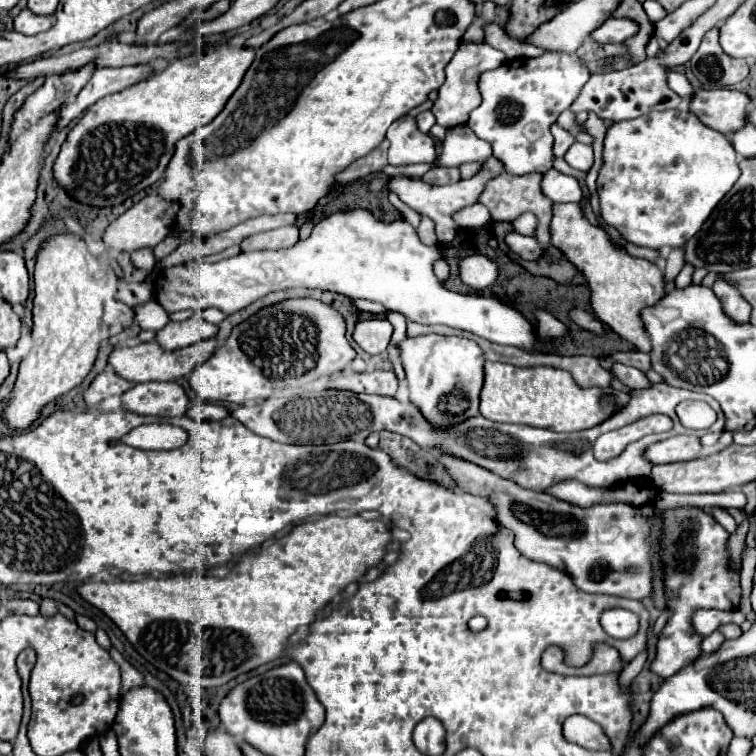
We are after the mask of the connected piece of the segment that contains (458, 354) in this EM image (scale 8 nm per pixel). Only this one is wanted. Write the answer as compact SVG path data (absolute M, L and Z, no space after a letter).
M418 335L404 339L398 347L406 371L410 401L422 409L432 425L446 427L480 415L478 395L484 383L484 351L476 341L444 335Z

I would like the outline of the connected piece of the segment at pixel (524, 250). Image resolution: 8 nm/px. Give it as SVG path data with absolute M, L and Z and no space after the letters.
M508 233L506 243L508 243L508 247L510 247L514 253L518 253L520 257L530 259L530 261L536 261L536 259L540 259L540 257L546 253L546 247L540 245L536 237L526 237L526 235L518 235L518 233Z

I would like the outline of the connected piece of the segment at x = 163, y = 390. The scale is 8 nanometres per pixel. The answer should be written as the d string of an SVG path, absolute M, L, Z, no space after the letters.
M138 383L122 395L122 409L136 415L178 417L186 413L186 393L178 383Z

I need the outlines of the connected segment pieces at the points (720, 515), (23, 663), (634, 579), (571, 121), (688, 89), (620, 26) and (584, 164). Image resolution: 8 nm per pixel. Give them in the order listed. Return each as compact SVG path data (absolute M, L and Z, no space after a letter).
M712 506L709 508L709 511L729 534L732 534L737 529L735 520L724 508Z
M26 649L18 655L18 661L16 661L16 667L18 667L18 675L22 679L22 691L28 693L28 677L30 677L30 671L34 667L34 661L36 661L36 655L32 649Z
M440 455L440 461L450 469L452 477L468 493L484 493L496 503L500 527L512 529L516 547L528 559L544 561L552 567L556 563L568 571L574 583L588 593L608 593L630 599L644 599L652 595L654 548L651 534L654 509L635 507L626 503L604 503L588 509L556 501L546 493L522 489L514 481L504 481L474 463L460 461L458 457Z
M566 109L566 111L558 117L558 123L574 135L584 132L582 123L578 123L578 121L576 121L576 113L574 113L574 111L570 113L570 109Z
M669 71L667 84L669 88L680 95L680 97L692 98L695 93L695 89L692 87L686 76L678 71Z
M612 17L606 21L606 25L596 29L596 33L592 33L592 39L598 43L624 43L626 39L630 39L636 33L638 33L636 21L624 19L624 17L622 19Z
M576 141L576 143L568 149L568 153L566 153L564 159L568 161L570 167L580 169L580 171L588 171L588 169L592 167L592 163L594 163L592 145L586 145L586 143L578 143L578 141Z

